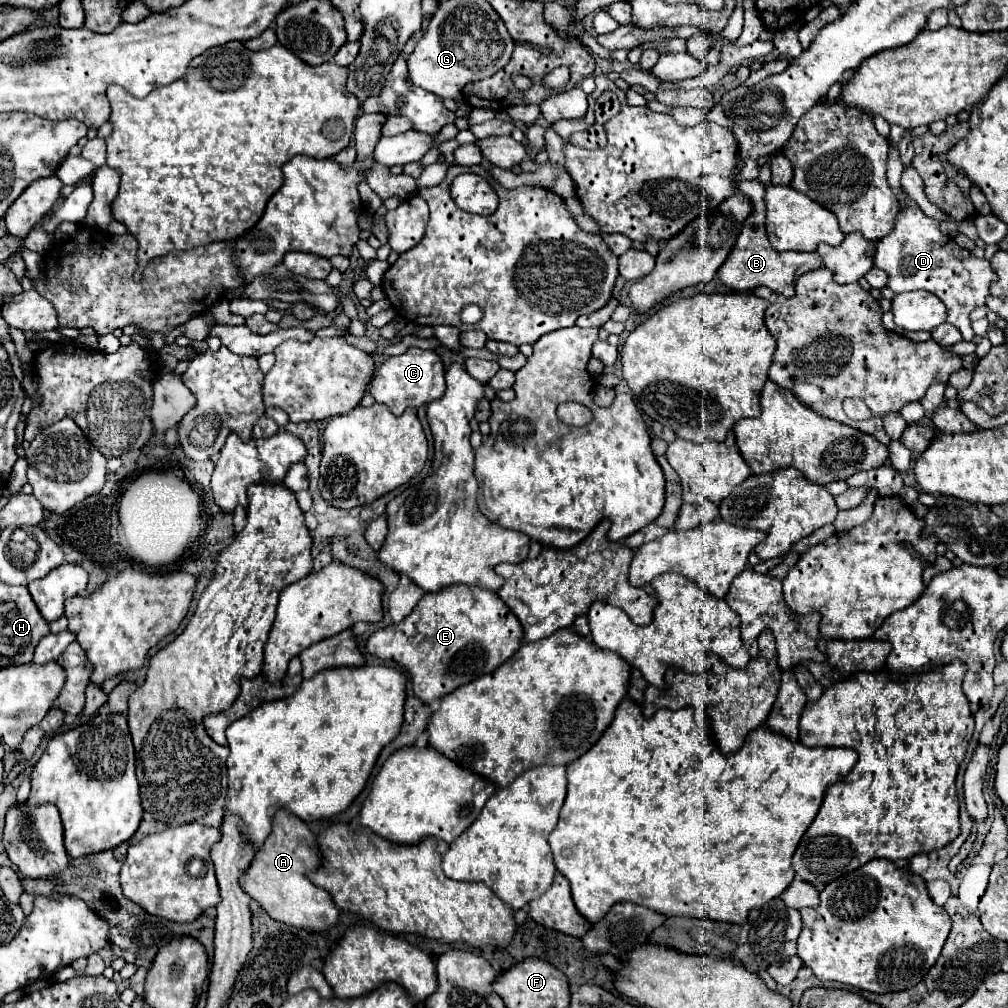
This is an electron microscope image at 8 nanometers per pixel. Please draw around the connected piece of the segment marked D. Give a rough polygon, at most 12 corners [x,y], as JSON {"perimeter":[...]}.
{"perimeter":[[904,193],[874,265],[894,293],[924,289],[974,339],[996,279]]}

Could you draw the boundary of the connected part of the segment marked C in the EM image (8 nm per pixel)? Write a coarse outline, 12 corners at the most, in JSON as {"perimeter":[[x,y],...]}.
{"perimeter":[[410,347],[368,387],[396,417],[440,399],[442,359]]}

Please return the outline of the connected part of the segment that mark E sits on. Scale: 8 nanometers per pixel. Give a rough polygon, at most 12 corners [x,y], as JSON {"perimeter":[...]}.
{"perimeter":[[494,591],[426,593],[366,649],[432,703],[518,651]]}

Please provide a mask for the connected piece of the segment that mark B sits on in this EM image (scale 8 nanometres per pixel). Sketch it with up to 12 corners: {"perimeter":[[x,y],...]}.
{"perimeter":[[740,181],[754,211],[718,279],[734,291],[764,285],[792,297],[822,267],[816,251],[780,253],[766,235],[764,189]]}

